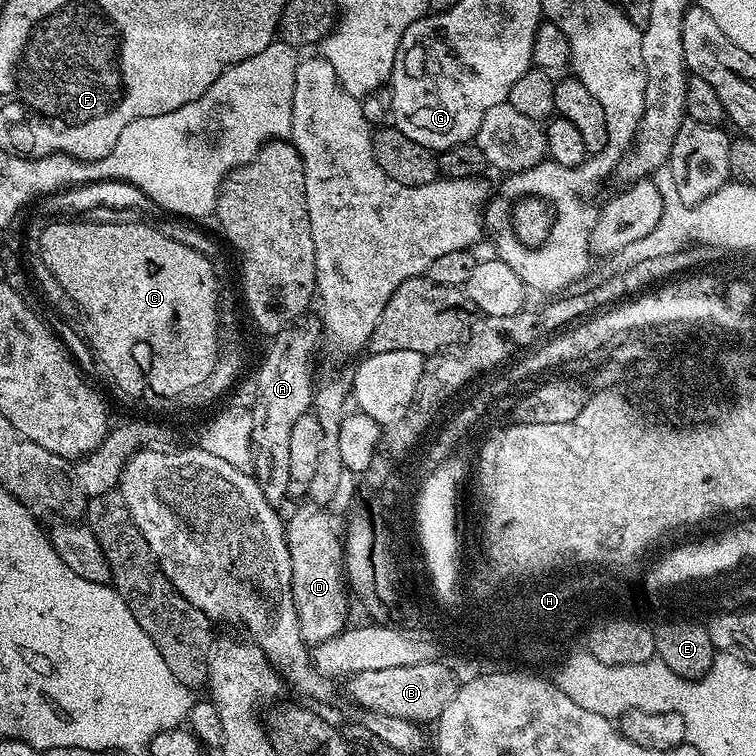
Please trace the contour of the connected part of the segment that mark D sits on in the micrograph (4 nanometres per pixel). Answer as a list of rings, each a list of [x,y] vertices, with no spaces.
[[[304,502],[304,505],[293,514],[287,517],[286,531],[288,534],[288,549],[292,559],[292,589],[294,590],[294,600],[300,619],[300,629],[305,641],[311,645],[318,645],[333,639],[344,631],[348,620],[348,596],[349,589],[346,587],[346,573],[342,567],[344,549],[342,547],[341,533],[336,533],[337,525],[333,517],[325,511],[321,505],[311,502]]]

